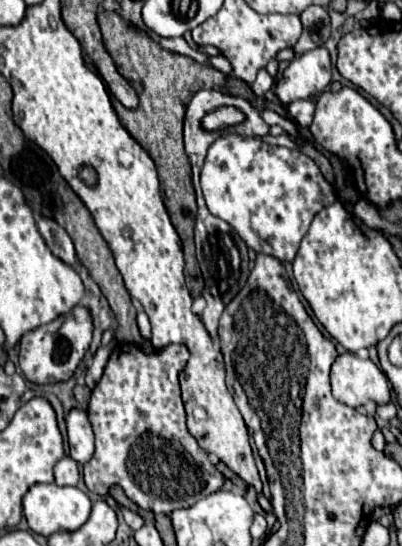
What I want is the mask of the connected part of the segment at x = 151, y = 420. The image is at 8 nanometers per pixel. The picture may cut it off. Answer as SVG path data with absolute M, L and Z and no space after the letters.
M135 344L113 348L87 410L95 432L95 454L83 464L83 474L93 494L105 496L117 484L139 508L171 514L221 488L221 472L199 450L185 424L179 374L185 370L187 358L189 352L181 344L155 352L145 352Z

